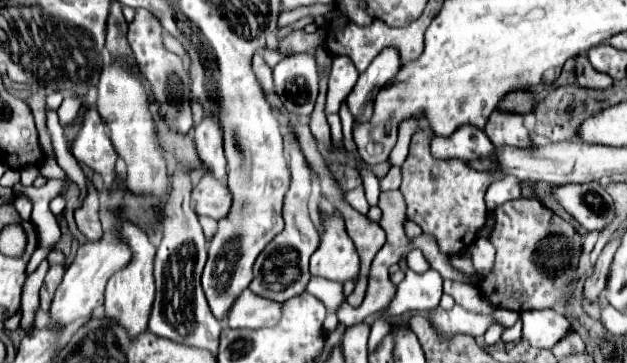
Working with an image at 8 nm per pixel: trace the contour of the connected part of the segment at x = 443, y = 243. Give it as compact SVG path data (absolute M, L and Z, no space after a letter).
M419 129L413 133L409 157L405 159L405 163L401 167L403 169L401 193L407 201L407 217L423 229L423 235L433 235L441 253L457 255L461 251L467 251L475 243L481 227L485 225L485 199L483 197L489 187L489 173L479 173L479 171L467 167L459 159L451 159L451 161L435 159L429 153L429 141L431 141L431 129Z

